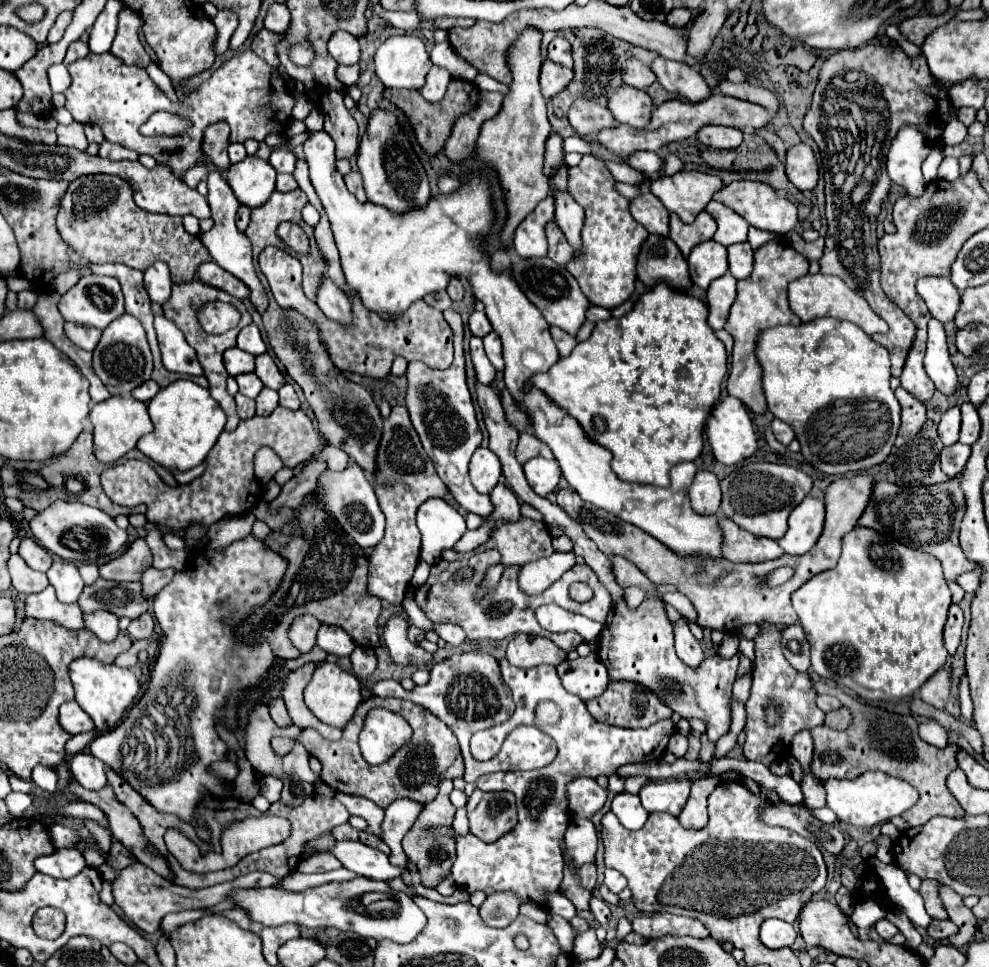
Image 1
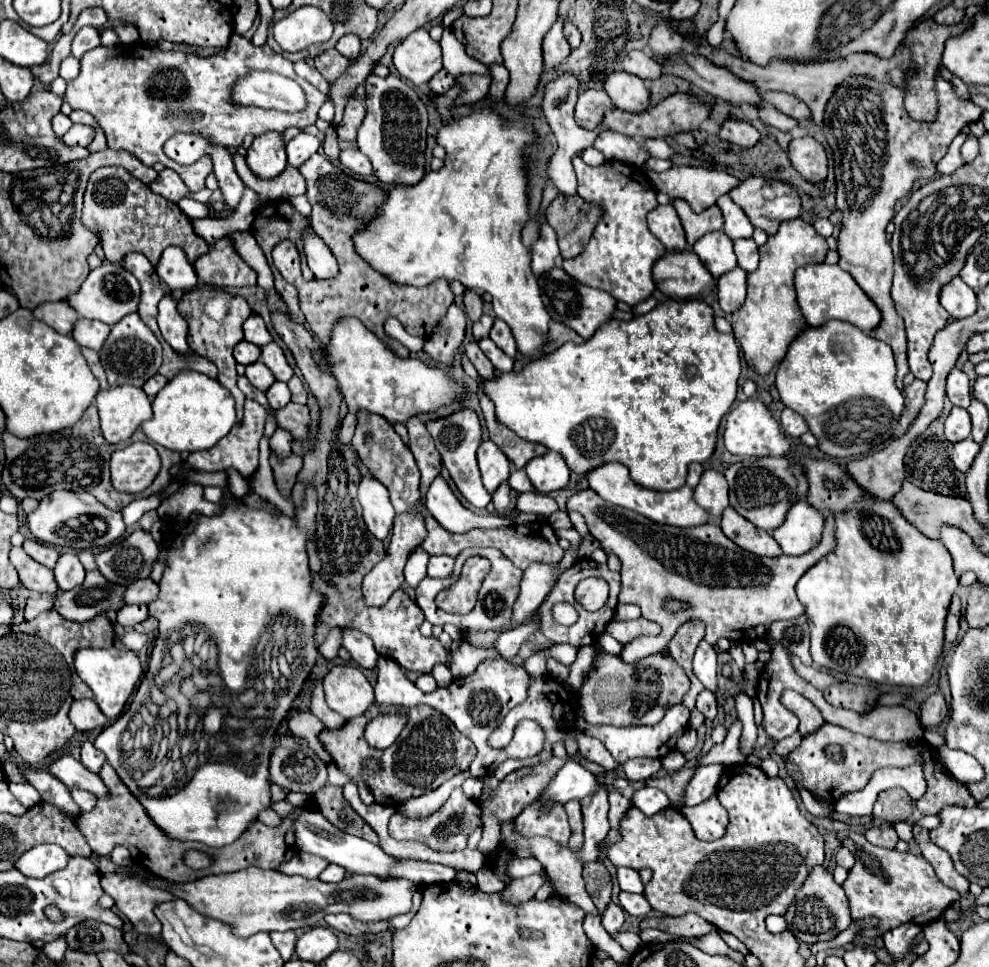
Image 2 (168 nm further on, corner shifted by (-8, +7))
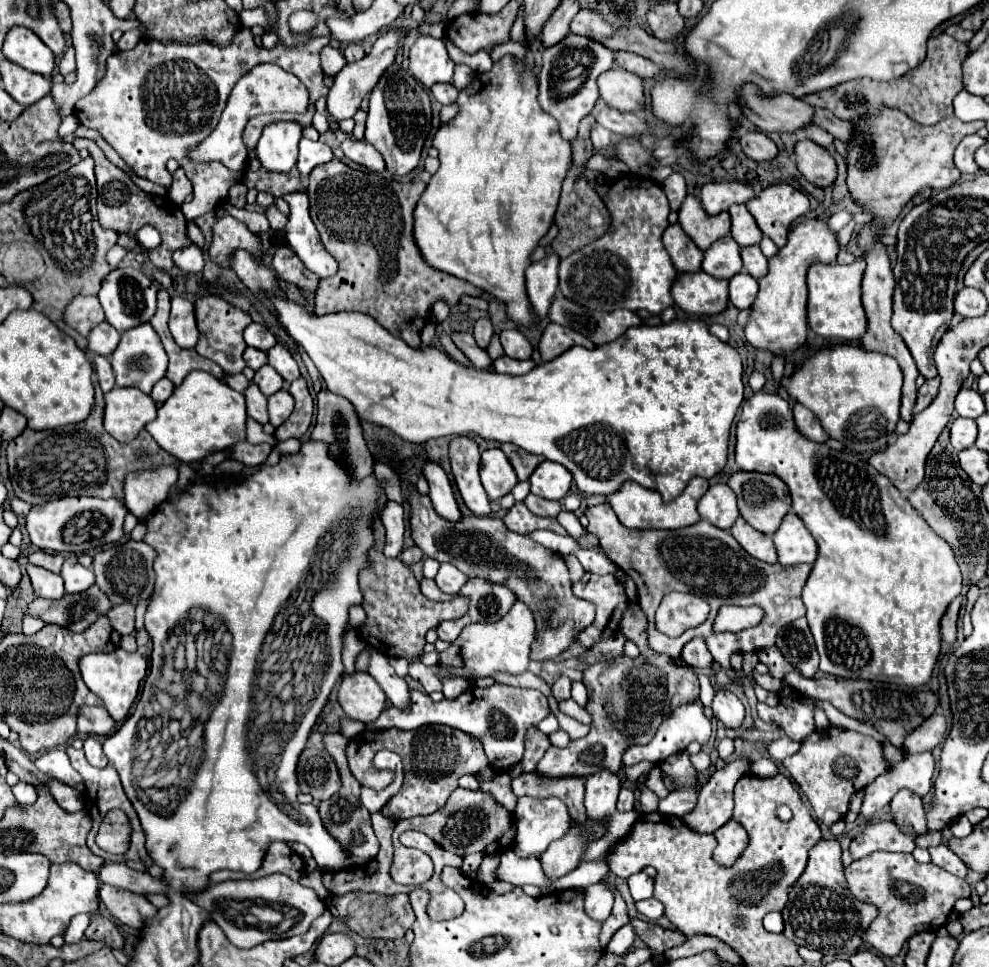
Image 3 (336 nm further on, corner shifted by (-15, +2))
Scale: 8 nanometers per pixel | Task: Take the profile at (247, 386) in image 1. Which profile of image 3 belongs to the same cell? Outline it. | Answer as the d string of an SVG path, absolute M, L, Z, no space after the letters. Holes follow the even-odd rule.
M269 364L261 366L261 368L255 372L253 382L259 386L259 390L261 390L265 396L271 396L271 394L275 394L277 390L283 388L283 378L281 378Z

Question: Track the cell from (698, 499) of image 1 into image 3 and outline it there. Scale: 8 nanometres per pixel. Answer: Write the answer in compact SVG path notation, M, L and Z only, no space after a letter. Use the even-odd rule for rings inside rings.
M723 482L709 486L709 490L699 500L697 510L703 520L707 520L709 524L723 528L723 530L729 530L739 516L735 492Z

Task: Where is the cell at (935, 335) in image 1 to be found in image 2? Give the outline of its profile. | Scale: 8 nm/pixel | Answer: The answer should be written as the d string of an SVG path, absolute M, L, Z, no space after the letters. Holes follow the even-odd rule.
M952 369L952 373L948 375L948 383L946 383L946 395L956 407L966 409L970 405L972 395L970 395L970 383L968 383L966 373L962 373L960 369Z

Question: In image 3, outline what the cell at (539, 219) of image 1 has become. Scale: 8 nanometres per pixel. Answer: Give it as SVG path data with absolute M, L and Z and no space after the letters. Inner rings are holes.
M553 252L549 256L545 256L539 262L533 262L527 272L527 294L531 300L531 306L535 308L535 314L545 318L547 314L547 306L551 304L551 298L557 292L559 286L559 278L557 278L557 270L559 270L559 262L561 258Z

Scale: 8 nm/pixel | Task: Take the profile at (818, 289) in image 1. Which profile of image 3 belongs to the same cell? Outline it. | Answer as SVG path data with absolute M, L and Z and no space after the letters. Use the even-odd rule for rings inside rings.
M855 260L853 264L813 264L807 272L809 286L809 304L807 304L807 320L809 328L825 338L835 338L841 342L855 342L867 330L867 314L861 304L861 276L865 270L863 260Z

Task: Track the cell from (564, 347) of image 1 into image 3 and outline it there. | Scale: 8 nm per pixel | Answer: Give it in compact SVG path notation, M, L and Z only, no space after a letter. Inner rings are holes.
M547 324L545 332L541 336L541 342L539 342L541 360L549 362L575 344L581 344L585 348L595 348L589 338L583 338L583 334L579 334L575 330L567 330L565 326L559 326L559 324Z

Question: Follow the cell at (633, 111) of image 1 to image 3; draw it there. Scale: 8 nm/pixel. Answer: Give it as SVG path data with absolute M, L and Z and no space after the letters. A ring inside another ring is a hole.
M623 68L609 70L599 76L599 94L601 98L621 112L643 114L645 112L645 94L643 80Z

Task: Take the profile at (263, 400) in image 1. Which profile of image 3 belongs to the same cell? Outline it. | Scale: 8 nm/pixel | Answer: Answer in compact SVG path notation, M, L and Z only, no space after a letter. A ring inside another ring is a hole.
M281 388L275 396L269 396L269 422L273 426L281 426L289 416L291 412L295 410L295 402L293 402L293 396Z

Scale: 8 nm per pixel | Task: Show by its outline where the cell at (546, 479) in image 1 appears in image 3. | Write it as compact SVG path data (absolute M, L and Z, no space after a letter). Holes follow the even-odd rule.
M551 460L541 462L531 474L531 492L547 500L561 500L571 488L571 472Z

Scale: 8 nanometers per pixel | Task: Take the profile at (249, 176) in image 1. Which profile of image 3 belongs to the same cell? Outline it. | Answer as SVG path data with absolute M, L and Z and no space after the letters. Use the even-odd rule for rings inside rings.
M297 122L269 124L255 148L261 166L269 172L289 172L297 162L301 126Z

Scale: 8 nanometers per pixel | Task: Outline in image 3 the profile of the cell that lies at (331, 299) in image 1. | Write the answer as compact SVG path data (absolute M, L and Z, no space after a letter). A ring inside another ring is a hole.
M303 192L287 194L285 200L291 206L291 216L283 230L285 242L295 250L295 254L303 260L303 264L319 278L335 276L339 270L337 260L325 250L321 236L309 218L307 194Z

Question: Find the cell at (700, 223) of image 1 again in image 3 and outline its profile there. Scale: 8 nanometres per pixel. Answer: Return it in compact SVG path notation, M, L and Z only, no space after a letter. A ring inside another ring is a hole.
M691 194L683 200L679 208L679 224L701 250L707 250L715 240L729 234L731 228L729 212L709 216L703 210L701 202Z

